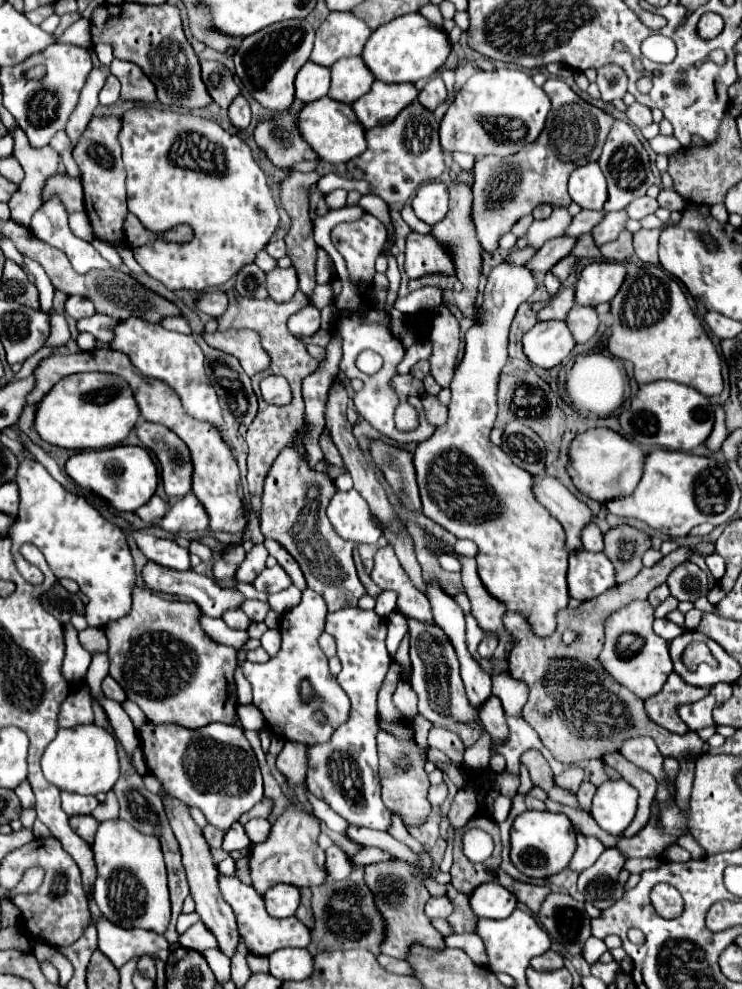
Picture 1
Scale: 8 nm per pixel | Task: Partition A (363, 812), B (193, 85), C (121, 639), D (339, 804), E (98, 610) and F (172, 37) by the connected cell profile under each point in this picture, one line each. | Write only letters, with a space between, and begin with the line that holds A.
A D
B F
C
E

